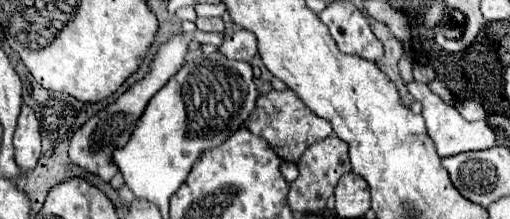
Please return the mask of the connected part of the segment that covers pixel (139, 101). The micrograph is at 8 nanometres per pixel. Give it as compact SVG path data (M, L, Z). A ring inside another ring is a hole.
M173 34L165 44L159 46L149 72L145 74L145 78L141 78L139 82L135 82L125 94L121 94L113 104L105 106L103 110L99 110L95 116L91 116L71 138L69 142L69 158L85 168L87 172L97 174L99 178L103 178L105 182L109 182L117 172L117 164L113 162L113 152L115 148L121 148L129 142L139 116L143 114L143 110L147 108L147 102L167 84L167 80L177 74L177 70L183 66L185 62L185 54L187 54L187 46L193 40L193 34Z

